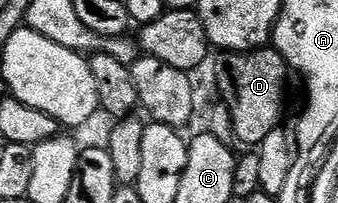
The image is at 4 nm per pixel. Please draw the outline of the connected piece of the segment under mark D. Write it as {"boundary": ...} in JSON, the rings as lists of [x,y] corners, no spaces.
{"boundary":[[[272,46],[257,48],[255,52],[225,52],[217,57],[216,84],[224,99],[223,107],[232,115],[236,139],[247,146],[259,146],[270,130],[281,127],[284,103],[288,100],[288,63]]]}

